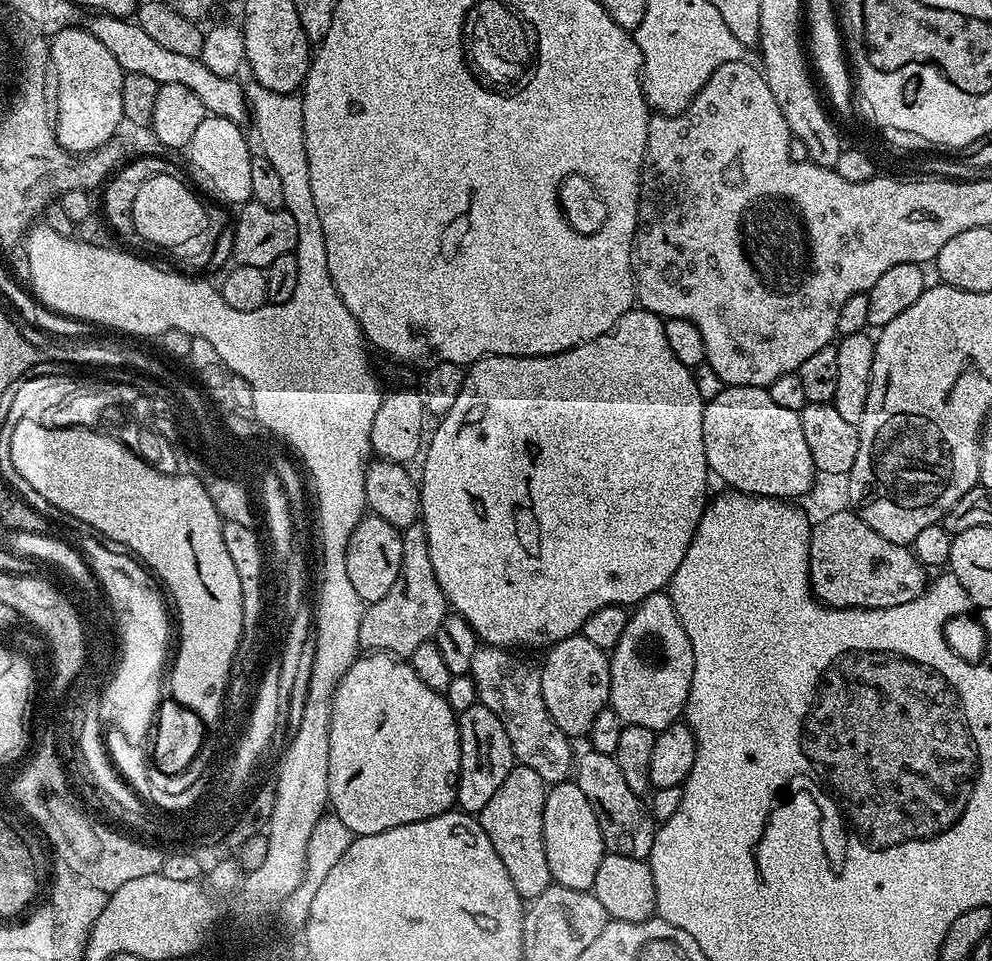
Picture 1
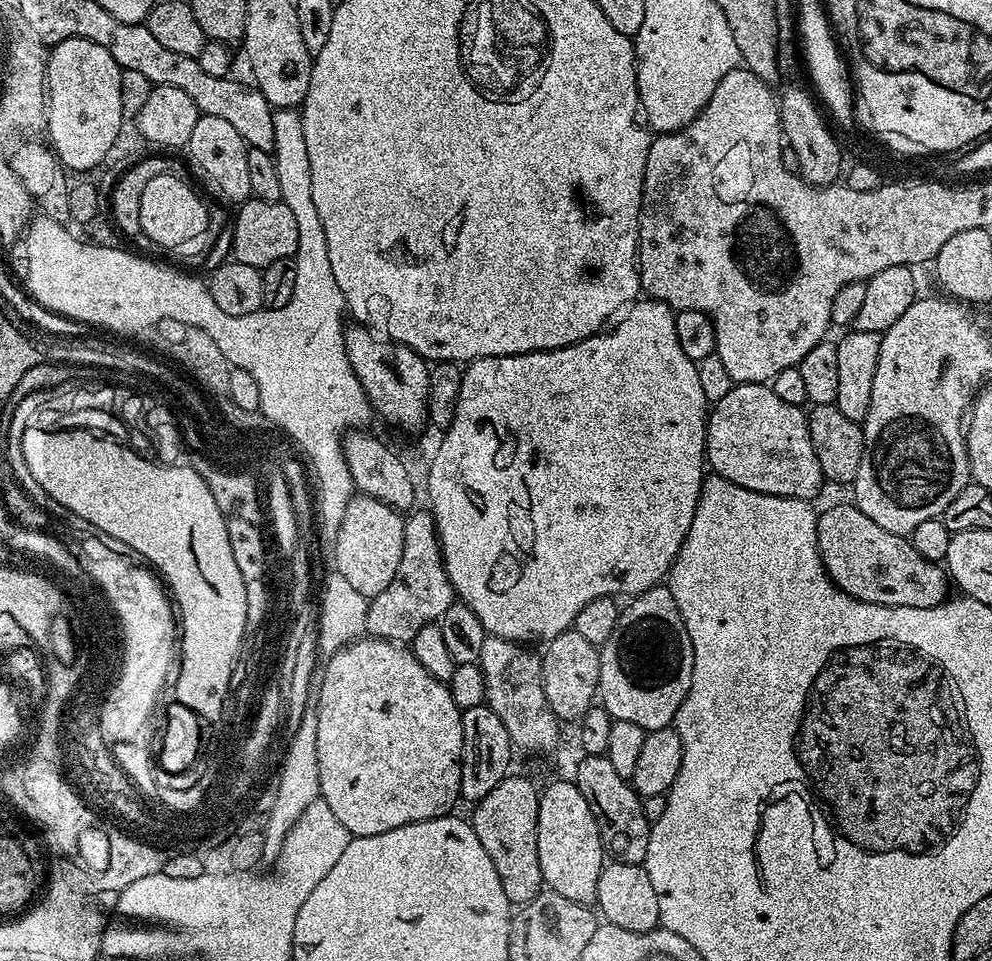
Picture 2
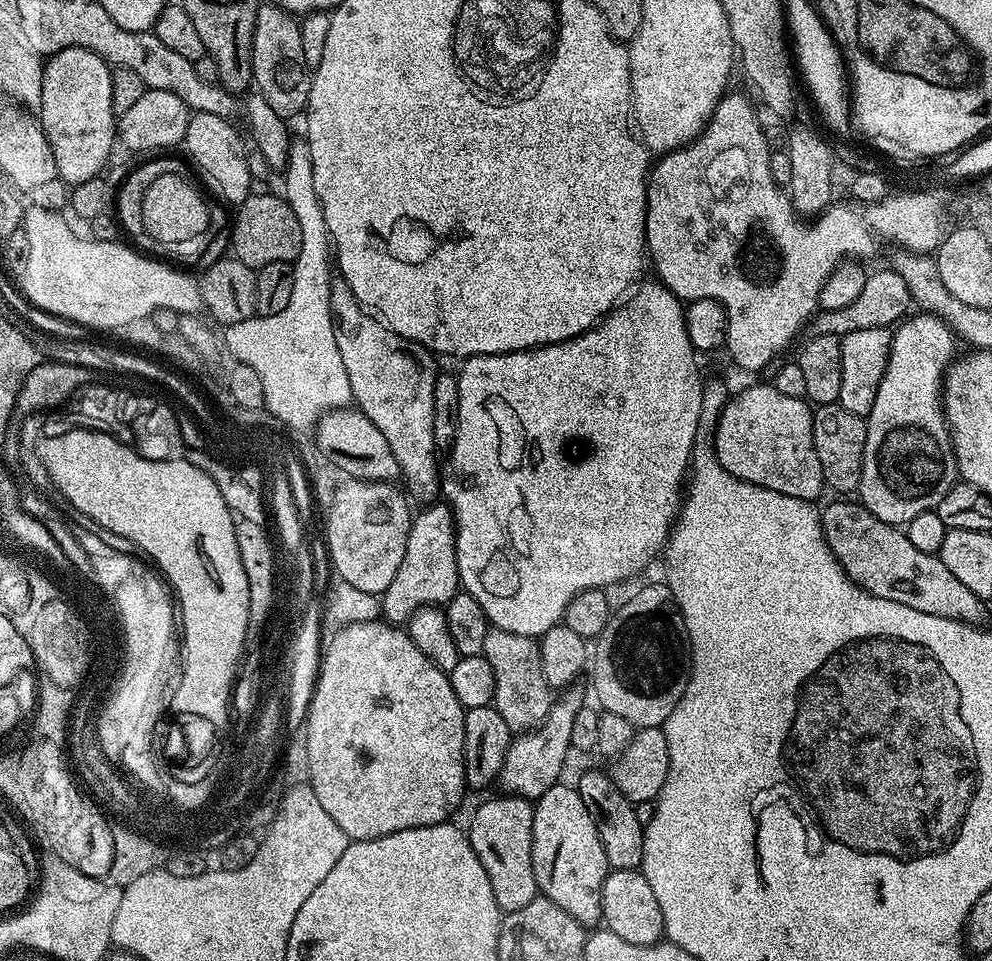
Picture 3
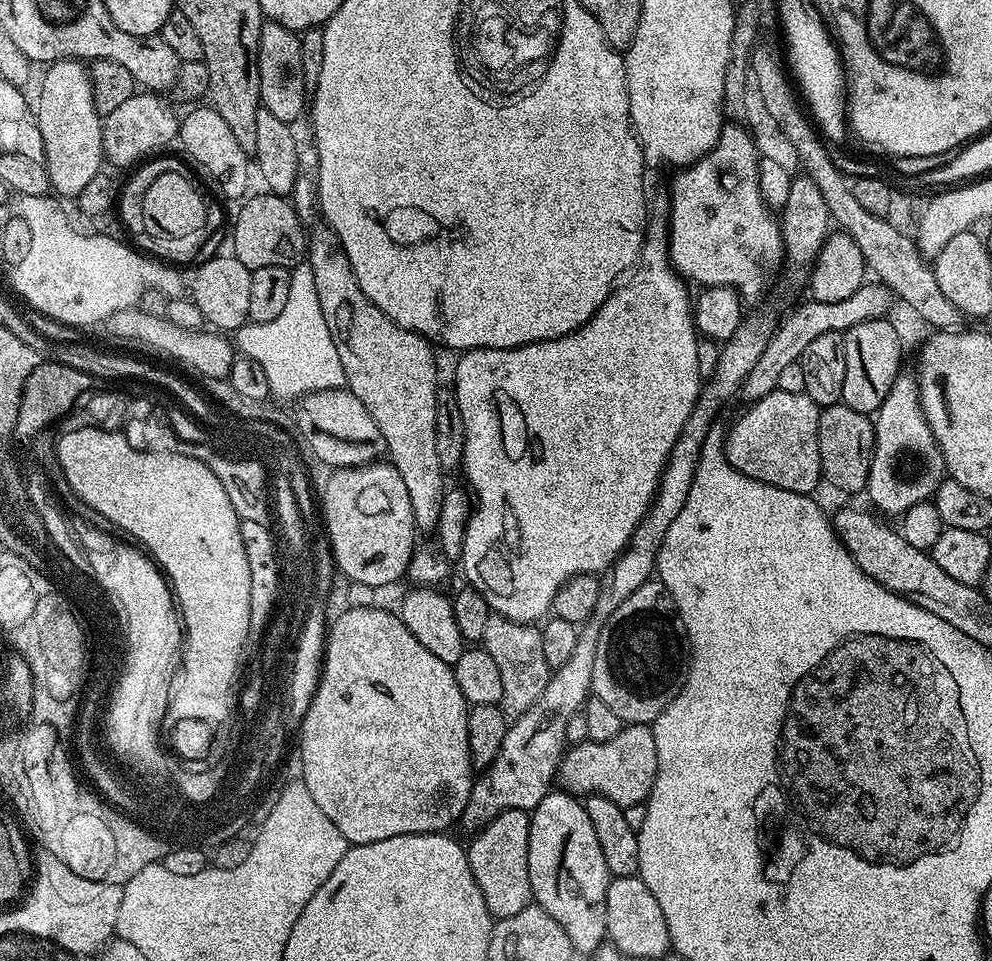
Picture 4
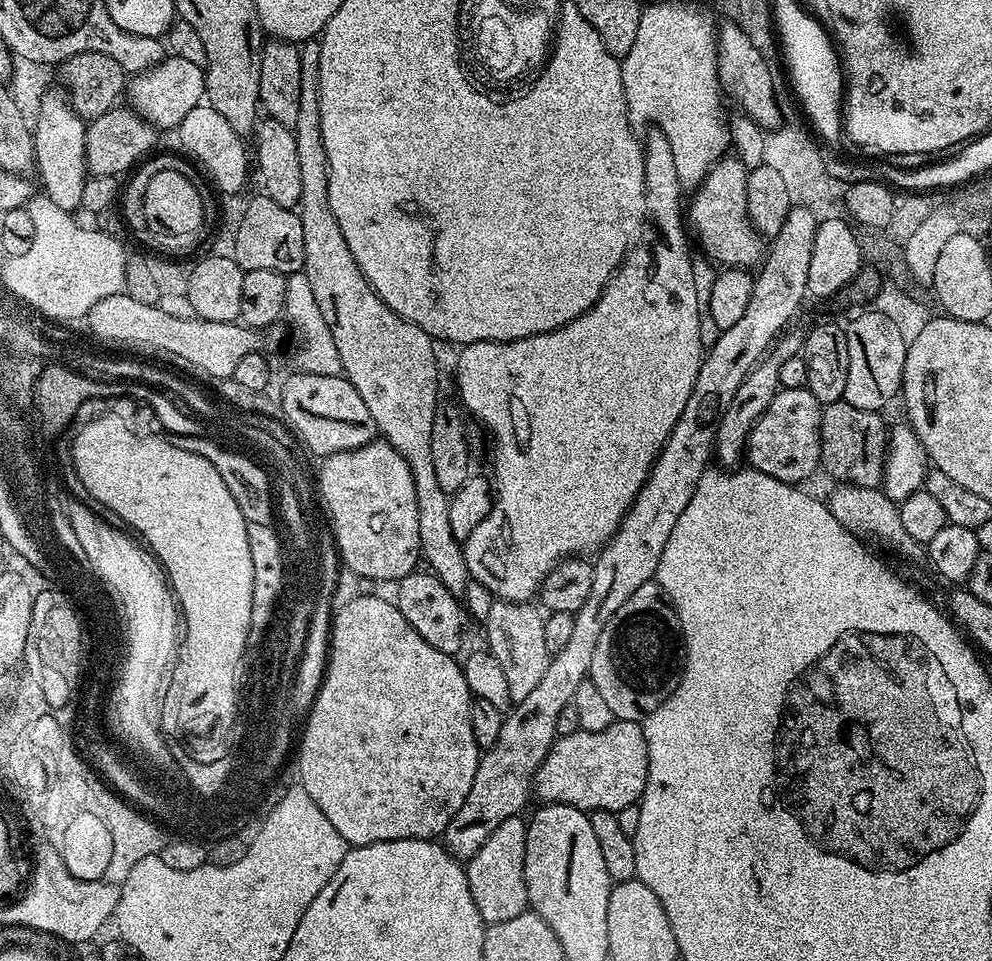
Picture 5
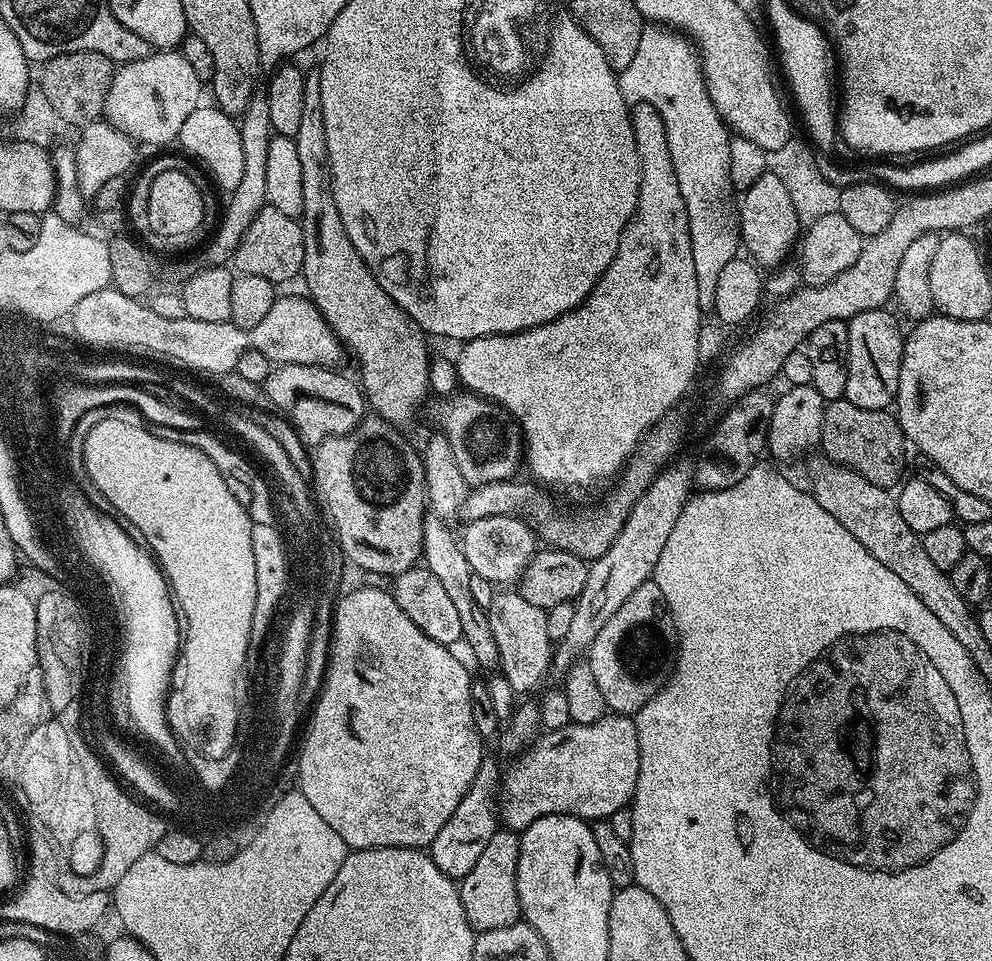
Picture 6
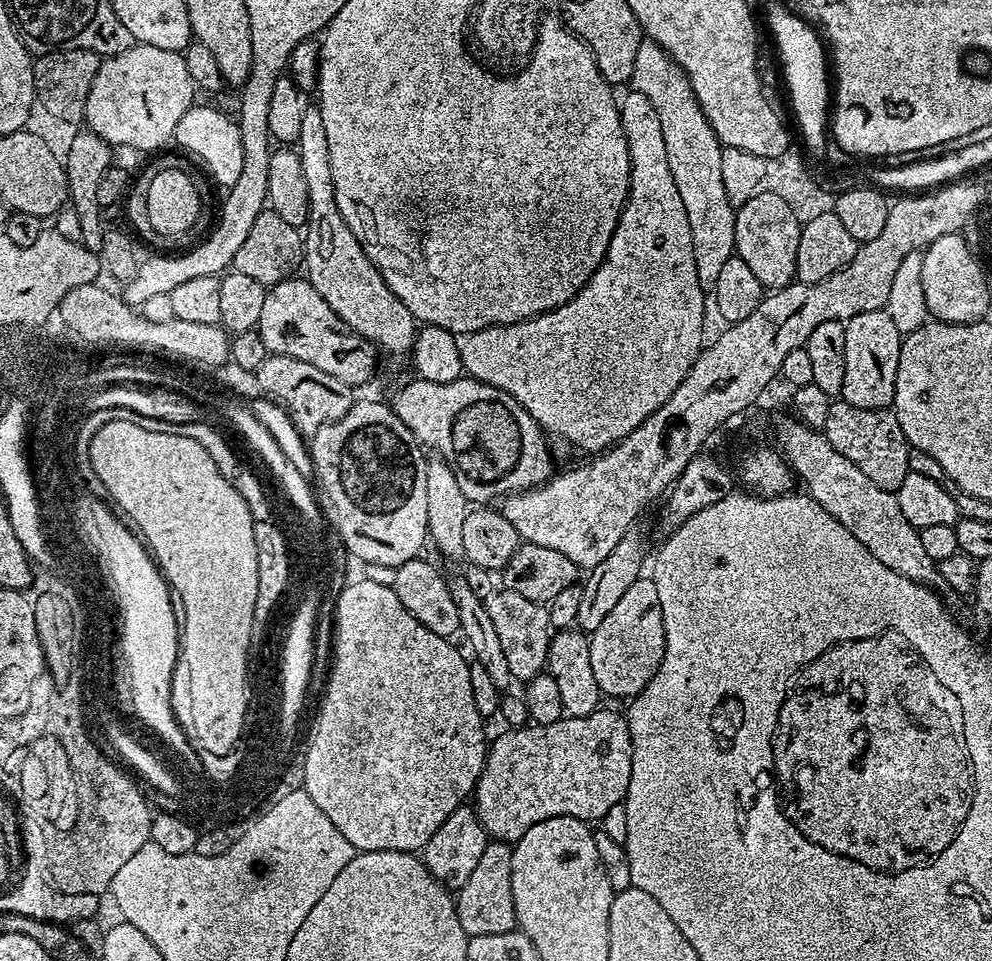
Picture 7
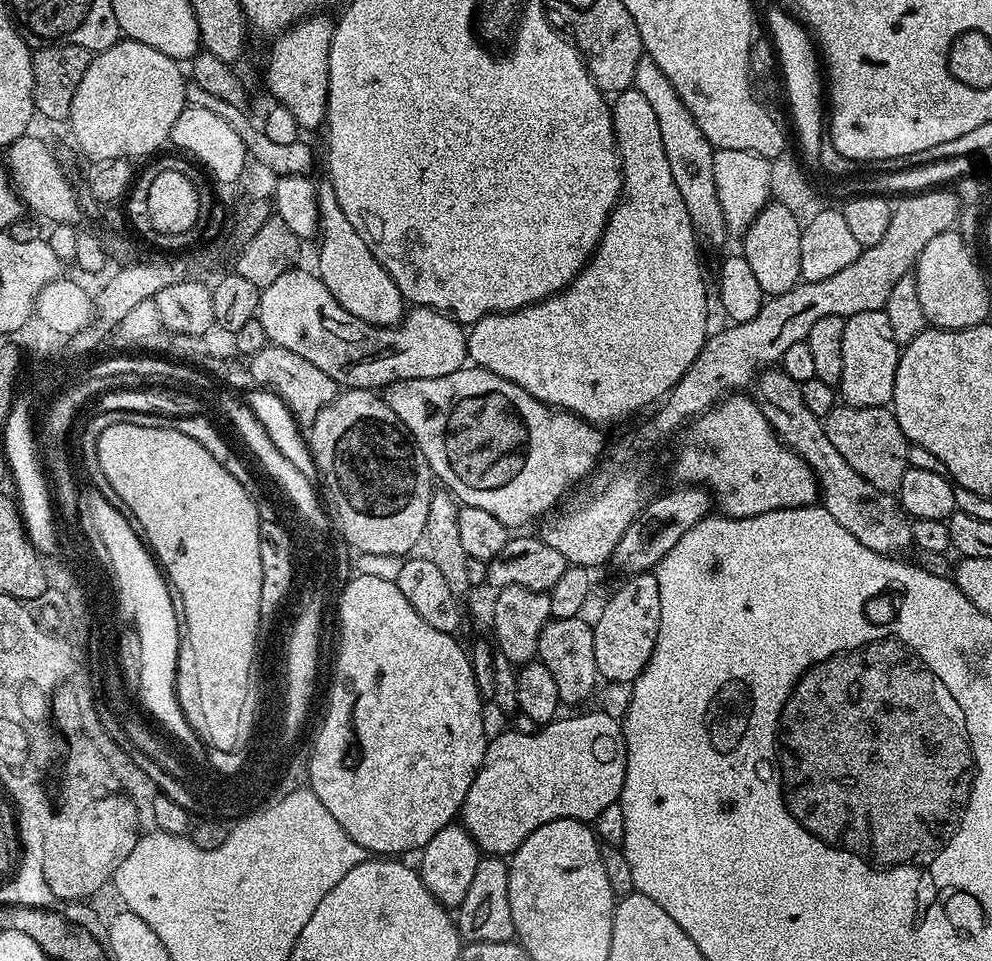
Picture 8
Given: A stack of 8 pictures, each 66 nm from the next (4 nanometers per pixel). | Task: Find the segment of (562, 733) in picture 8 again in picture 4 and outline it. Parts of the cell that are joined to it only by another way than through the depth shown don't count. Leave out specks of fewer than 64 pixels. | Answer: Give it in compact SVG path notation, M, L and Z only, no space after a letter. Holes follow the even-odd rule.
M629 724L621 727L614 738L606 742L585 740L583 744L571 745L565 751L564 759L560 762L558 780L567 791L579 794L581 797L597 795L610 798L619 808L625 809L635 804L643 804L648 799L650 790L654 786L654 778L658 774L658 749L654 744L654 734L647 724Z

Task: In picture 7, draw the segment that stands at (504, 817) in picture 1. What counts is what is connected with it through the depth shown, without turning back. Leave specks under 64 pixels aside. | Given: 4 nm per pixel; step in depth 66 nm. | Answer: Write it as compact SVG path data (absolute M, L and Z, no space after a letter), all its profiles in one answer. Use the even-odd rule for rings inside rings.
M490 842L482 858L478 858L478 867L470 874L466 886L458 889L454 899L458 922L462 922L462 930L468 937L517 931L512 893L512 845Z

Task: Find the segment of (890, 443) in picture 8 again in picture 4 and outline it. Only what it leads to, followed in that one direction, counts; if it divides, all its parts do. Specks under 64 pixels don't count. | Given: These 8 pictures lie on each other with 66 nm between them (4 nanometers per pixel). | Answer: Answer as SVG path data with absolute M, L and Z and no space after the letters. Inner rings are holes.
M843 402L821 407L818 422L820 470L826 484L840 492L863 493L868 487L872 461L872 443L876 440L874 424L867 415L848 408Z

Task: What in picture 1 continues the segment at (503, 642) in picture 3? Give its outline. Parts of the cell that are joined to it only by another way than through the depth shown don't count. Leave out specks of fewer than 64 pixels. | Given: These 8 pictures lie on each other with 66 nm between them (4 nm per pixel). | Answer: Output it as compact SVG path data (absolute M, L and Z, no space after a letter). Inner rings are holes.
M477 647L470 675L476 683L479 703L494 710L498 722L506 726L512 754L519 767L534 770L545 785L563 784L574 772L573 741L558 730L554 718L550 718L550 710L546 710L539 667L520 656L523 655L506 648Z

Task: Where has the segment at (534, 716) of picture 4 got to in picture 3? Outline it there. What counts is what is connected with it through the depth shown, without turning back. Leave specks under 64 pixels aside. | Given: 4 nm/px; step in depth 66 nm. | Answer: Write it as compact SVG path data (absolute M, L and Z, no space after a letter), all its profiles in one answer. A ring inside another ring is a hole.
M573 686L563 693L564 700L557 699L546 714L546 718L531 732L519 733L508 747L506 762L500 771L499 787L505 793L525 796L526 799L535 801L550 786L561 783L564 772L564 763L568 760L568 752L572 748L570 730L574 726L574 714L585 703L584 696L579 692L579 687Z

